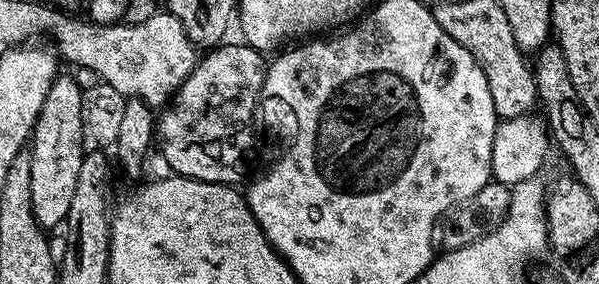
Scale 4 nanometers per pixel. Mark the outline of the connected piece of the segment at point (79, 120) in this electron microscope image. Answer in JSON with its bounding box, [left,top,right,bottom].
[30,74,86,229]

